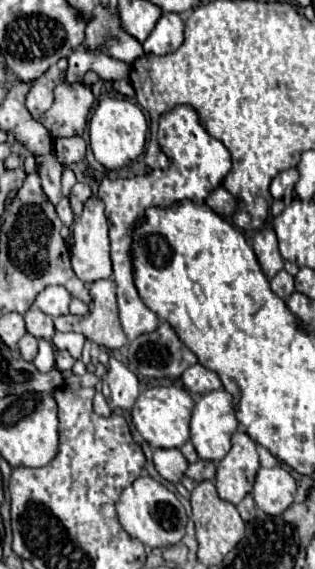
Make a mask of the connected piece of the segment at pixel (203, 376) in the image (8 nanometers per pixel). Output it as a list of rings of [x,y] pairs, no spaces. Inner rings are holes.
[[[199,363],[193,365],[193,367],[189,367],[189,369],[181,375],[181,379],[183,379],[183,385],[185,385],[185,389],[187,389],[189,393],[205,395],[205,393],[209,393],[209,391],[223,389],[221,379],[217,377],[217,373],[205,369],[205,367],[199,365]]]

